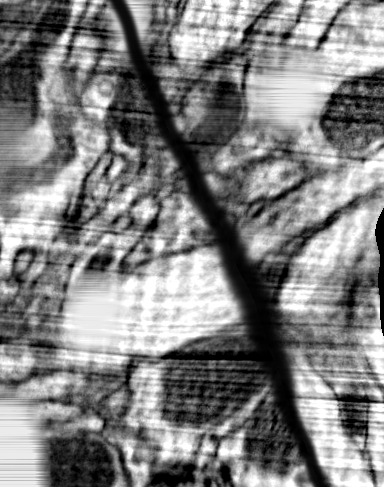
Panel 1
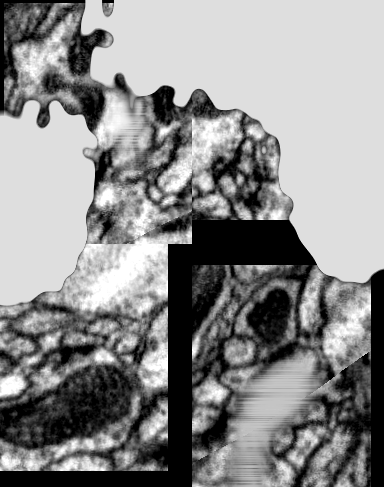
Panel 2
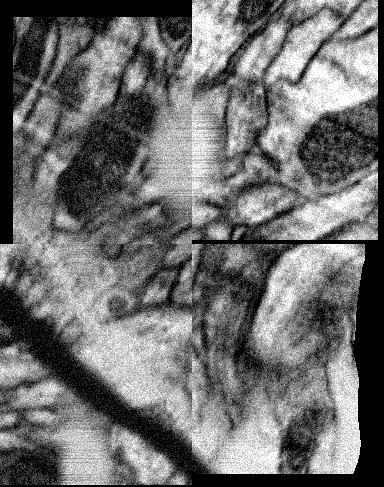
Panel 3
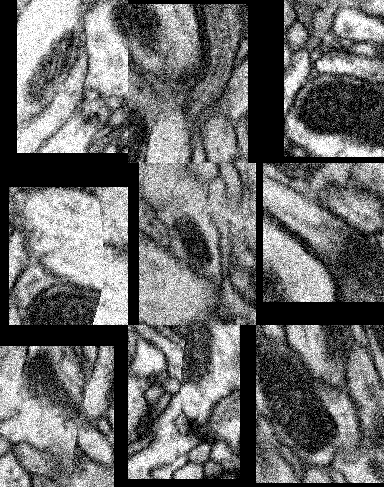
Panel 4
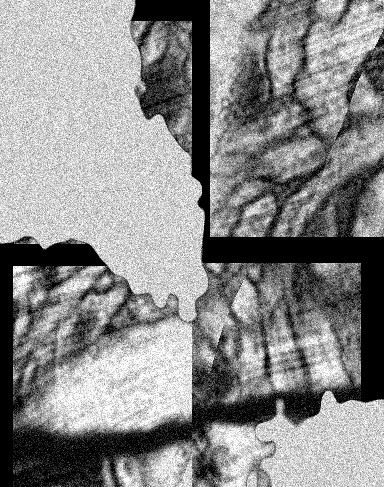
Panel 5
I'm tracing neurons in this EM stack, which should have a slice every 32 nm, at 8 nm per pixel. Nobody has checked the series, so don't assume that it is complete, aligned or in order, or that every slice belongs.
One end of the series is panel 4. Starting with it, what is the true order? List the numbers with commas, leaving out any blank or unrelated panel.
4, 3, 1, 5, 2

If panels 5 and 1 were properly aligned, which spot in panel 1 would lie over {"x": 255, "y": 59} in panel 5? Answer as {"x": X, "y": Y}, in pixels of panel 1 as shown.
{"x": 234, "y": 82}

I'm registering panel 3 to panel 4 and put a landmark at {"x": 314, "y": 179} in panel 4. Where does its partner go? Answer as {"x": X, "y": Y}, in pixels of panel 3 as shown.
{"x": 311, "y": 179}

